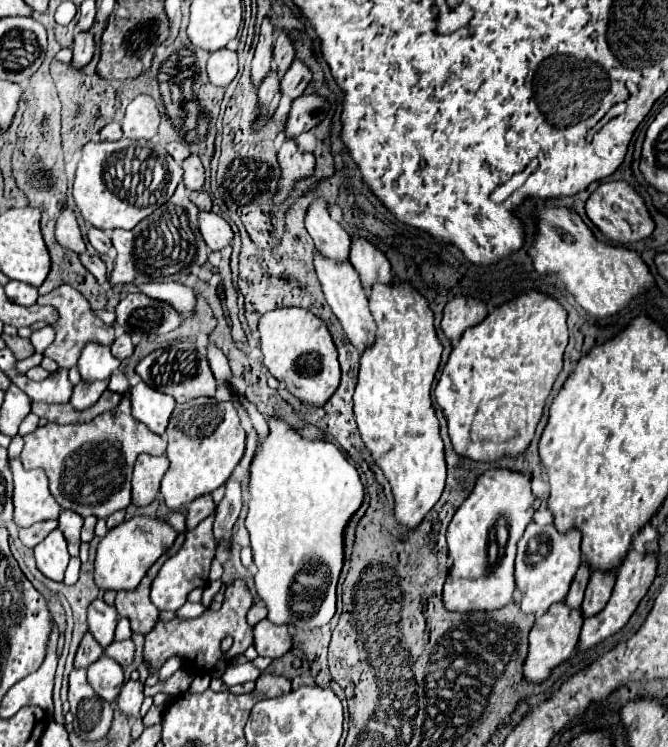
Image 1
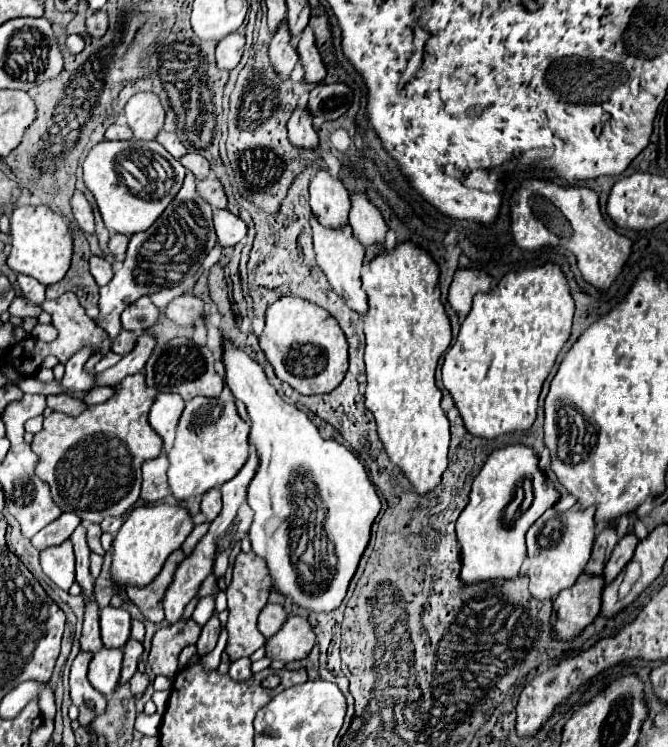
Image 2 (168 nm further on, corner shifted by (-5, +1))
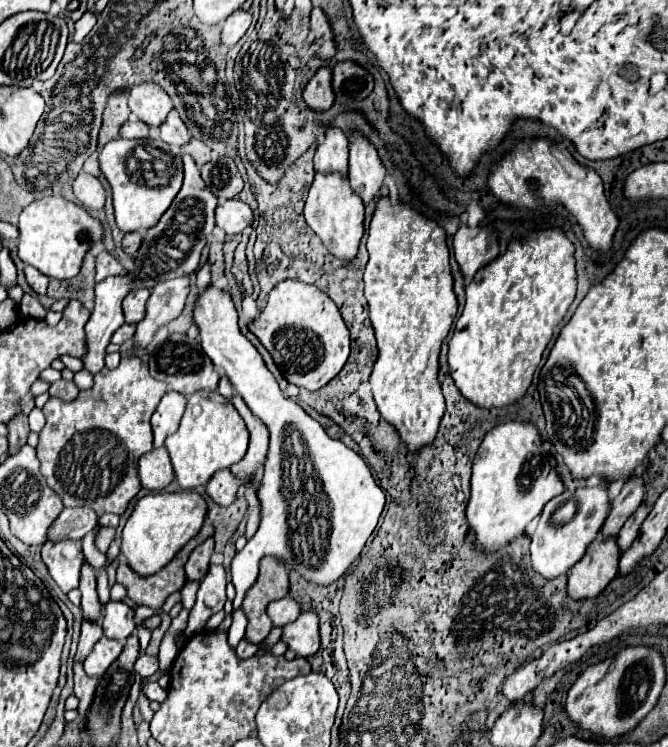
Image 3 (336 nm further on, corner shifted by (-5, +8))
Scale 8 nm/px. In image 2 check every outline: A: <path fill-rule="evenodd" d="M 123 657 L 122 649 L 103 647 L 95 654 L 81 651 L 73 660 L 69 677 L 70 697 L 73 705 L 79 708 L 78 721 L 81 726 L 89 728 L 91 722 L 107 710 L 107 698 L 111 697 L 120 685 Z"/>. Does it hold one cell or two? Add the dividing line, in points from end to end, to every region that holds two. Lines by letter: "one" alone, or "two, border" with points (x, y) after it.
A: two, border (93, 654), (87, 667), (88, 681), (107, 697)

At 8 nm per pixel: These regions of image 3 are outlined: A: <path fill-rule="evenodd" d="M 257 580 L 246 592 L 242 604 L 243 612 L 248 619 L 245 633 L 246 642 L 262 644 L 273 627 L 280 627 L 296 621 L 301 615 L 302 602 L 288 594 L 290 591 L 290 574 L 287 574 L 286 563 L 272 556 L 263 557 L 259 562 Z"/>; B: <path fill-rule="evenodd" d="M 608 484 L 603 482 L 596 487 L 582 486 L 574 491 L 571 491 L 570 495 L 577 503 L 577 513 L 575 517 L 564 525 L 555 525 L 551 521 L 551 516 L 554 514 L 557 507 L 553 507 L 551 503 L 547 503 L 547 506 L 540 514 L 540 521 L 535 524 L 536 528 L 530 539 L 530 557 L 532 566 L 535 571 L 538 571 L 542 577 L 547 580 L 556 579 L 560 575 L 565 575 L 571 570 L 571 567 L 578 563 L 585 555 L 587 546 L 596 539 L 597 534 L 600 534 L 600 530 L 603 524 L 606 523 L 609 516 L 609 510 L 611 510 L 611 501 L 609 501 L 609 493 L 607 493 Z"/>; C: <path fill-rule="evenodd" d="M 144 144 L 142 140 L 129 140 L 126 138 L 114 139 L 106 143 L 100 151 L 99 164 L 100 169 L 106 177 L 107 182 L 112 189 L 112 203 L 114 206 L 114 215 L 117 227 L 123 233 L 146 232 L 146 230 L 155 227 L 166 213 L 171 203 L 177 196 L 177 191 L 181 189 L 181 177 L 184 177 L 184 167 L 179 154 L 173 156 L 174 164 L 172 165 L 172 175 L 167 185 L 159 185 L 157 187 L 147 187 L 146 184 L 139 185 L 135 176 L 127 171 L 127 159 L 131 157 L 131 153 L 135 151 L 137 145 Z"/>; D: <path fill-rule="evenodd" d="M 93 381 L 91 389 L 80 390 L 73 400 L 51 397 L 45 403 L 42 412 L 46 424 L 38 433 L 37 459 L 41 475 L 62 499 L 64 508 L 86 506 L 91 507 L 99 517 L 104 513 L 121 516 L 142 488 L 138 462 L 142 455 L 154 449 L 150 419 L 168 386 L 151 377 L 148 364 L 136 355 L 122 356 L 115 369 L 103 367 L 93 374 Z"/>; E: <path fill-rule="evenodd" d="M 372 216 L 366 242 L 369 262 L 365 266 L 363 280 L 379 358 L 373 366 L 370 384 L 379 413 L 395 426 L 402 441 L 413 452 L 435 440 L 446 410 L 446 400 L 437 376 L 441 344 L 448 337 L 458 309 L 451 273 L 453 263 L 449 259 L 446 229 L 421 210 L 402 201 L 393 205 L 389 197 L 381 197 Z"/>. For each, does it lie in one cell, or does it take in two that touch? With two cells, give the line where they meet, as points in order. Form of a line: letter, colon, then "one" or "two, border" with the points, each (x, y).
A: two, border (288, 594), (274, 600), (266, 609), (273, 626)
B: one
C: one
D: one
E: one

